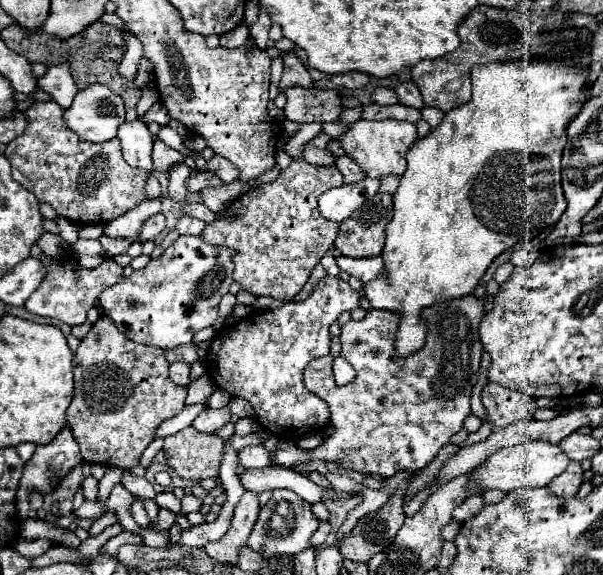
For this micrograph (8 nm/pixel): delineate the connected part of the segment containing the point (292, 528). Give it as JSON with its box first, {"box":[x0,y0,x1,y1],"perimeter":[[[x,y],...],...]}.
{"box":[248,489,318,557],"perimeter":[[[276,489],[272,491],[270,501],[260,509],[258,521],[248,539],[248,547],[266,557],[296,555],[310,547],[310,537],[314,535],[316,529],[318,529],[318,519],[312,513],[312,505],[308,501],[302,501],[302,497],[298,497],[294,491]]]}

